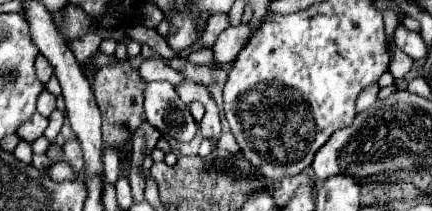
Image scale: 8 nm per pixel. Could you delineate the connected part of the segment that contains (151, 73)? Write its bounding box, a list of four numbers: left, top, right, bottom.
[139,58,185,84]

